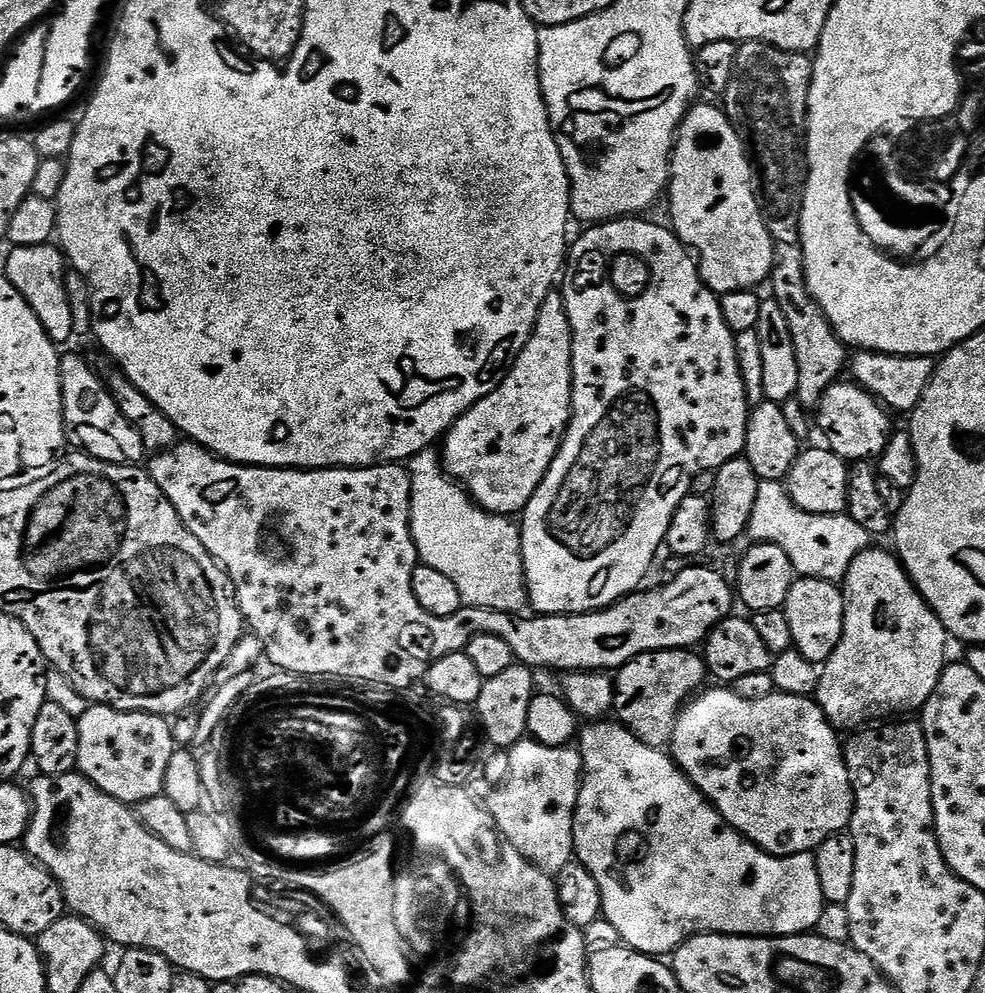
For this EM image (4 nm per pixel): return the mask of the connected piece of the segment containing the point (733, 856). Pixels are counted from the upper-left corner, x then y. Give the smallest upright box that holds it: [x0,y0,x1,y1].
[578,718,825,957]

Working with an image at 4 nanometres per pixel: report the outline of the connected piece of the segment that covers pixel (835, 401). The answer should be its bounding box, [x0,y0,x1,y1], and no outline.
[816,382,894,462]

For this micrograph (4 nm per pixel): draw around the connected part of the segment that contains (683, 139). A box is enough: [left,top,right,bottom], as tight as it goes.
[670,104,776,292]

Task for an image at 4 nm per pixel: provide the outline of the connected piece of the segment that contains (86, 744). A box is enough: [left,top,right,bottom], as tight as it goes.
[76,703,178,806]

